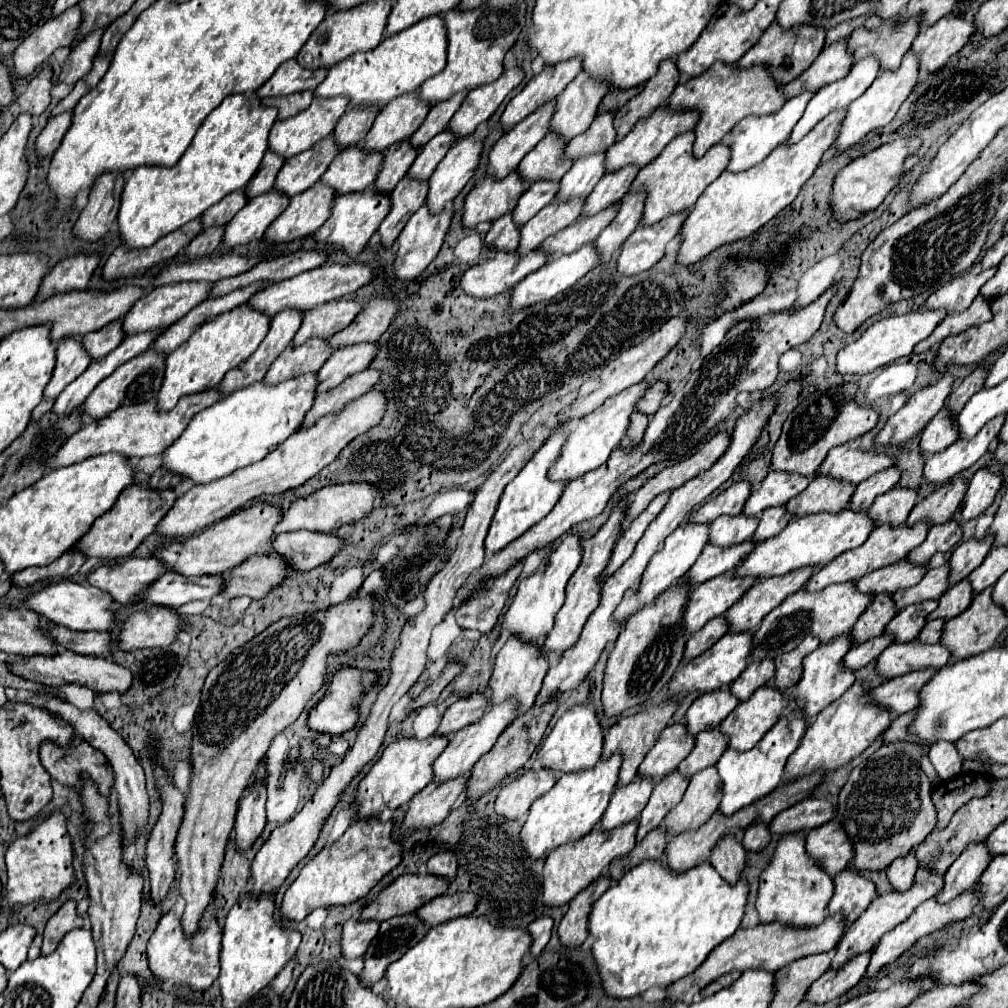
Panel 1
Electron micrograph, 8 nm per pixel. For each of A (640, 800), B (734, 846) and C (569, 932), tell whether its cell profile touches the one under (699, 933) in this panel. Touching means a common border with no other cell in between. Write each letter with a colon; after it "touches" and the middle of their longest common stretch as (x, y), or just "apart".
A: apart
B: touches (721, 876)
C: touches (591, 910)

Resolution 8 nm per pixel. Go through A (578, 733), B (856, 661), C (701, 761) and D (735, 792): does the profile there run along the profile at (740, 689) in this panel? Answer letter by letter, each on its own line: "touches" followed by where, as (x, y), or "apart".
A: apart
B: apart
C: apart
D: apart

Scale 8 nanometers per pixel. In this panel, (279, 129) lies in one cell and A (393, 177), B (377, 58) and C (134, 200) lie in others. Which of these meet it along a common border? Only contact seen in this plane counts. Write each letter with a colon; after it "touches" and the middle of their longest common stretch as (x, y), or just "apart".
A: apart
B: touches (334, 98)
C: touches (268, 135)

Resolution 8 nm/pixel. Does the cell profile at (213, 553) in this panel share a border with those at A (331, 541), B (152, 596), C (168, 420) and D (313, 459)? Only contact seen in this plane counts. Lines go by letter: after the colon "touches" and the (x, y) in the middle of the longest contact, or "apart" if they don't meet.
A: touches (273, 544)
B: touches (194, 575)
C: apart
D: touches (205, 528)

